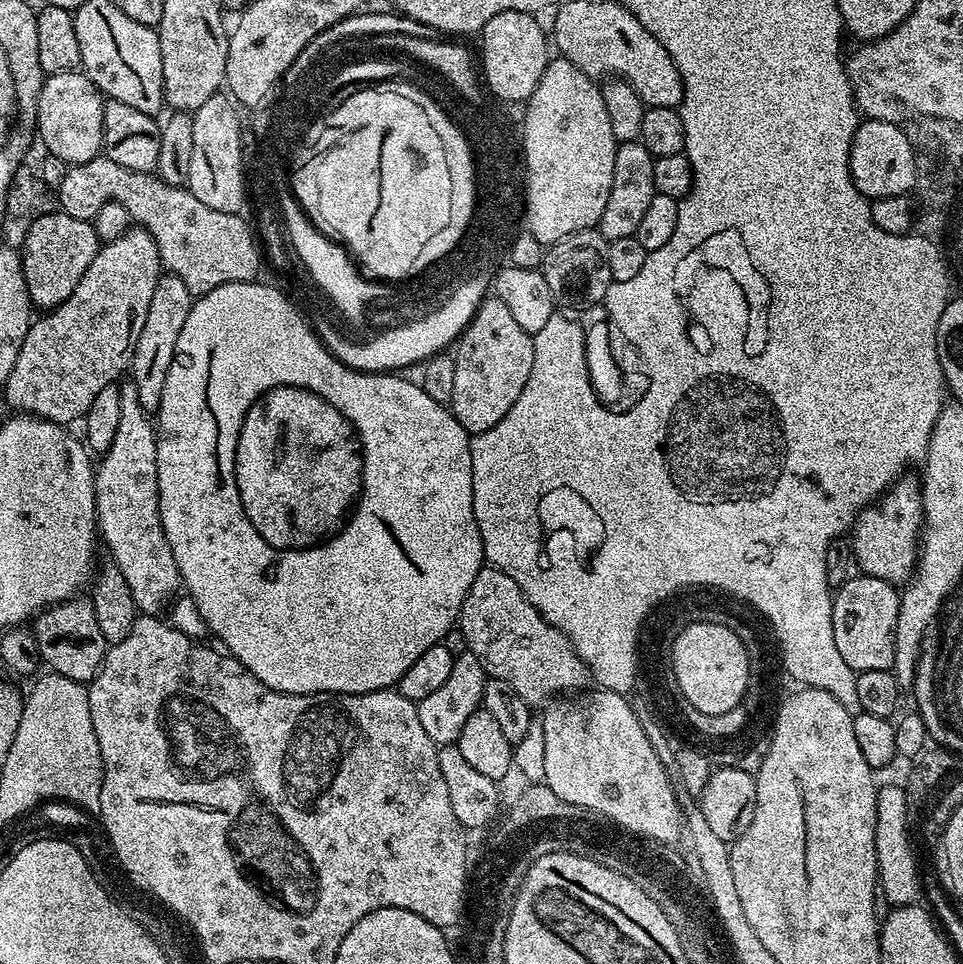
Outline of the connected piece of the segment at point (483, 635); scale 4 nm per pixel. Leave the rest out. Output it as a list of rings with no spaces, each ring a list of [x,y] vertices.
[[[491,566],[478,570],[478,578],[474,578],[474,586],[470,586],[460,607],[458,627],[466,634],[468,651],[482,662],[485,677],[514,686],[530,706],[547,705],[557,694],[575,693],[589,683],[588,668],[566,634],[546,622],[522,594],[518,582],[502,570]]]

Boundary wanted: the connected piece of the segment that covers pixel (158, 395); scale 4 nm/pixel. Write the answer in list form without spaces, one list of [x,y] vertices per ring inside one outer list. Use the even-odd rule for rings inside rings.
[[[164,274],[154,286],[150,311],[146,313],[142,334],[138,334],[138,346],[134,346],[130,365],[130,383],[134,390],[138,390],[138,402],[150,414],[155,413],[162,402],[162,386],[166,386],[166,374],[174,358],[174,346],[178,342],[178,334],[182,334],[182,326],[186,326],[186,318],[190,318],[193,303],[192,292],[182,278]]]

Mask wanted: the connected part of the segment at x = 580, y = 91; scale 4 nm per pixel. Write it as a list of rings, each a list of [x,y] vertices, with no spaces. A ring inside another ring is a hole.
[[[549,59],[542,78],[538,78],[534,94],[526,101],[522,131],[528,145],[528,164],[531,165],[531,209],[526,230],[534,234],[540,244],[547,246],[575,232],[596,228],[602,218],[602,210],[606,210],[606,198],[610,198],[617,145],[601,85],[569,60]]]

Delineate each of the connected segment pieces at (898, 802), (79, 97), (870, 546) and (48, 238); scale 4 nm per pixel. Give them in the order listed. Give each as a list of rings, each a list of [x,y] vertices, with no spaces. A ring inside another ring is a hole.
[[[888,784],[876,793],[876,874],[878,877],[878,888],[889,900],[889,905],[899,906],[901,904],[914,904],[922,896],[922,876],[920,880],[920,868],[916,865],[916,852],[912,849],[912,840],[908,837],[908,793],[903,787],[896,784]]]
[[[83,71],[59,72],[48,76],[42,86],[42,94],[38,98],[38,110],[34,121],[40,127],[40,136],[44,139],[47,155],[57,156],[70,166],[90,162],[101,155],[104,139],[104,101],[105,97]]]
[[[912,474],[900,479],[880,497],[878,506],[860,511],[856,523],[850,529],[852,552],[861,573],[886,582],[903,586],[912,578],[916,566],[916,553],[920,542],[920,530],[924,519],[924,503],[920,497],[921,481]],[[876,508],[876,509],[875,509]]]
[[[49,210],[28,225],[22,247],[22,265],[29,298],[37,309],[51,310],[74,294],[74,286],[82,282],[82,274],[86,274],[86,266],[94,262],[94,254],[100,252],[102,241],[92,220],[70,218],[70,214],[59,210]]]

